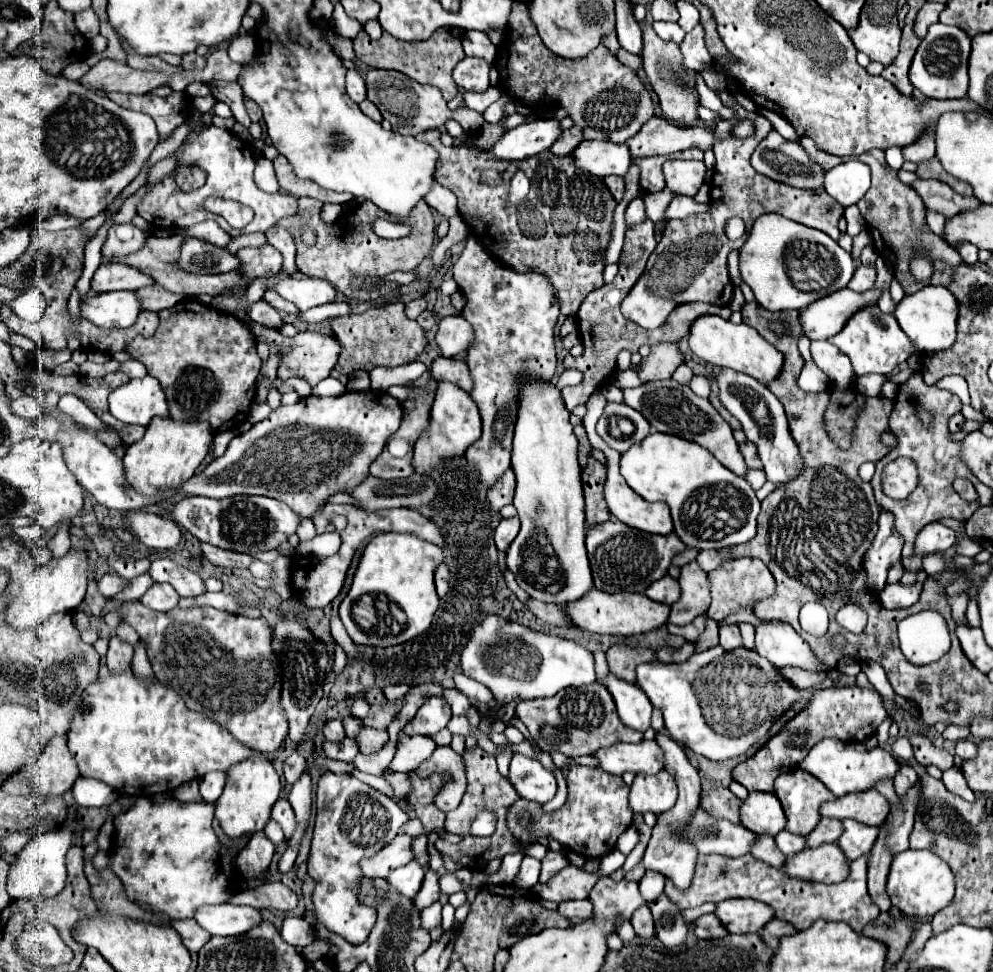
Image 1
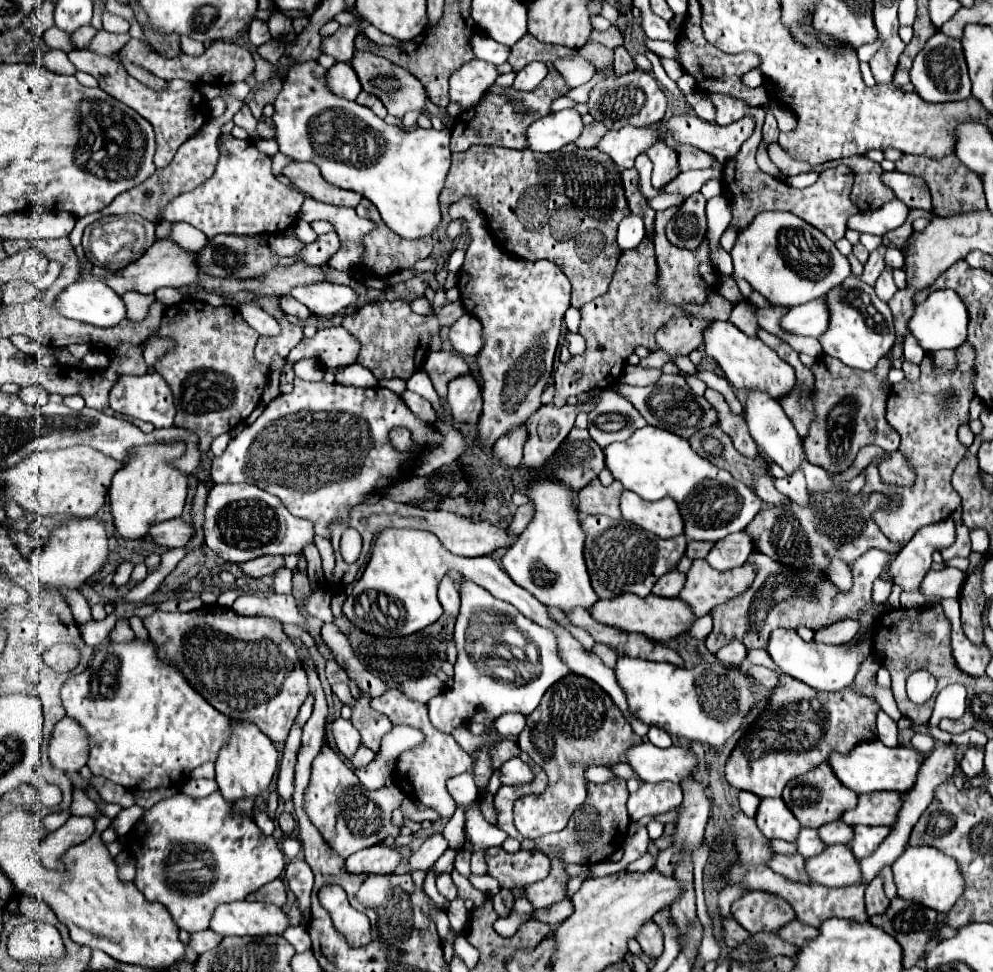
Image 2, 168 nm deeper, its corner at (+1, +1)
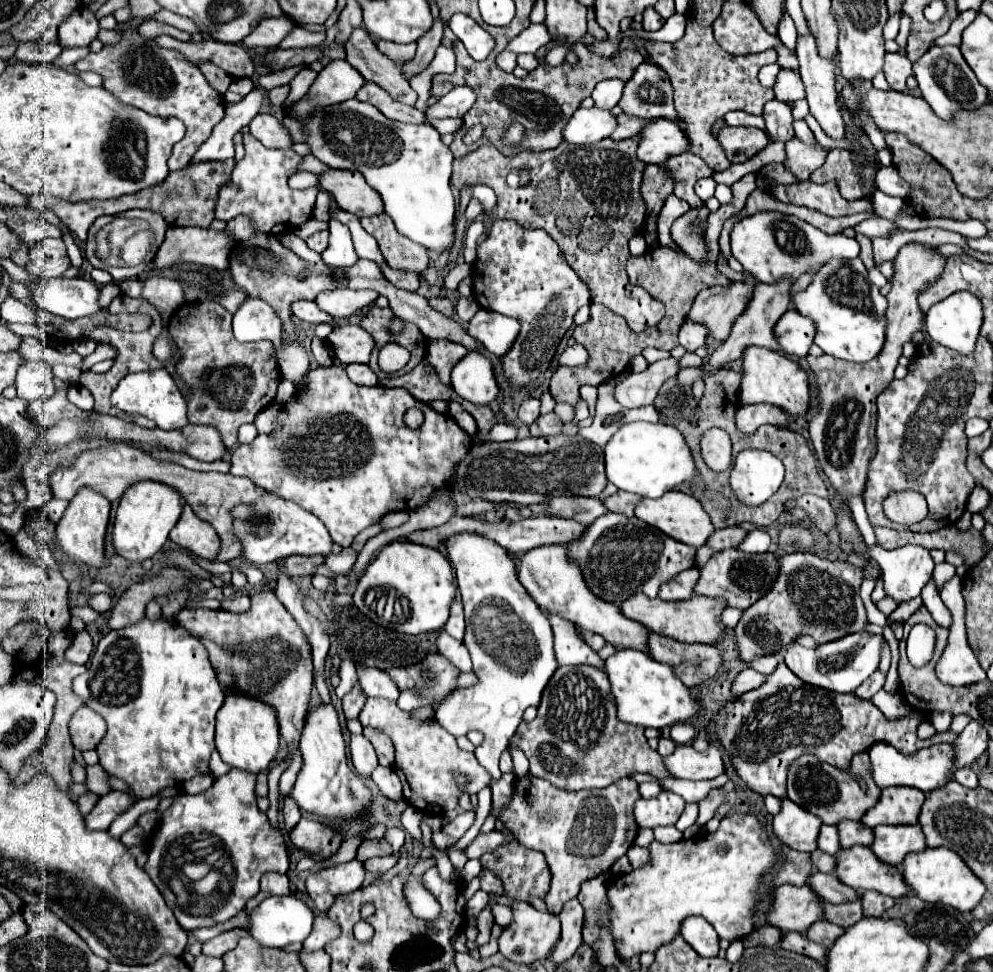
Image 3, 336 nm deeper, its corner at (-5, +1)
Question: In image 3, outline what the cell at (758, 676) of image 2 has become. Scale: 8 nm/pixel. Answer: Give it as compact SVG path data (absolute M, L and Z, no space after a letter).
M744 669L744 671L738 673L738 677L734 679L732 691L734 691L736 695L744 695L744 693L760 687L762 683L766 683L766 679L768 679L768 675L764 675L764 673L758 673L758 671L754 671L754 669Z

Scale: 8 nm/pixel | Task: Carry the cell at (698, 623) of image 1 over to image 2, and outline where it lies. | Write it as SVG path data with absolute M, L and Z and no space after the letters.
M708 613L708 615L700 617L698 621L694 621L694 625L690 629L690 635L694 635L696 639L706 639L710 631L712 631L712 615Z

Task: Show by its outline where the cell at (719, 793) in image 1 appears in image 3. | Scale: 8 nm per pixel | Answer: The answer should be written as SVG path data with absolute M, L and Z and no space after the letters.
M782 847L782 855L784 855L784 863L776 871L772 887L780 887L784 883L798 885L798 887L806 885L808 875L814 869L810 863L810 853L802 853L802 851L794 851L790 847Z

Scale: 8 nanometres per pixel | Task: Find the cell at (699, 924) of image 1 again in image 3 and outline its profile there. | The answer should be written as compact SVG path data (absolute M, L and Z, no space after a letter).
M762 925L758 929L754 929L748 937L744 937L744 947L750 947L750 945L762 945L762 947L774 947L778 941L780 941L780 935L782 931L776 929L776 927L770 927L770 925Z

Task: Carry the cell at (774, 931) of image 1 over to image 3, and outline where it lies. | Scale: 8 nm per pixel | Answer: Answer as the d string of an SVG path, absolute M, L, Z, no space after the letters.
M820 919L820 921L816 921L816 923L806 931L806 937L808 937L810 941L814 941L814 943L818 943L818 945L822 945L822 947L828 949L828 947L836 941L836 937L840 937L842 933L844 933L842 927L832 925L832 923Z

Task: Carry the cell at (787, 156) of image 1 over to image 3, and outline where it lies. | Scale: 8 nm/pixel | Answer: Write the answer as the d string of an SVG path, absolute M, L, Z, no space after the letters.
M776 99L768 101L764 105L764 121L766 121L766 131L770 135L774 135L778 141L788 141L790 137L794 137L794 129L792 129L792 113L790 107L786 103L780 103Z

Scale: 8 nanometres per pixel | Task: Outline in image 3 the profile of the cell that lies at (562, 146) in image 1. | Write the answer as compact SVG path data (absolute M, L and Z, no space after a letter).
M620 113L620 115L616 117L616 121L618 121L618 125L616 125L614 133L610 135L610 139L614 139L614 141L626 139L626 137L634 137L634 135L648 123L648 121L636 119L636 117L628 117L628 115L624 115L624 113Z

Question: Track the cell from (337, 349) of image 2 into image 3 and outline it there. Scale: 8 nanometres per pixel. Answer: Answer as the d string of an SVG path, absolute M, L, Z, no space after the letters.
M342 325L334 327L328 335L328 343L334 349L334 357L342 365L350 363L368 363L370 351L374 347L374 339L360 325Z

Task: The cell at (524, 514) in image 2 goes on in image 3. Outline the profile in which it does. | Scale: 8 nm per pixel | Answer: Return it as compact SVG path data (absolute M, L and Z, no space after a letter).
M554 497L546 505L546 517L568 517L584 525L590 525L604 513L606 507L594 497Z

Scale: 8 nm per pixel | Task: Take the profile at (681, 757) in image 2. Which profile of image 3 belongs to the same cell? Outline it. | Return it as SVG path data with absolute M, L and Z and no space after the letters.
M676 745L674 753L664 759L664 767L672 777L690 781L714 779L724 773L724 761L712 745L704 753L698 753L692 745Z

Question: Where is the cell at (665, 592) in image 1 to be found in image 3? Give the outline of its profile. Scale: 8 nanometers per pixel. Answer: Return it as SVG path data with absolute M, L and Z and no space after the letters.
M692 567L684 573L678 573L676 577L672 577L672 581L666 581L662 587L660 587L660 593L658 597L664 599L664 601L682 601L682 599L688 599L694 595L694 585L698 581L698 569Z

